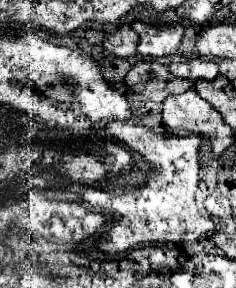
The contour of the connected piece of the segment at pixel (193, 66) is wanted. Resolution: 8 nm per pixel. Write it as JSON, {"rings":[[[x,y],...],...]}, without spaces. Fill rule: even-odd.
{"rings":[[[193,59],[193,61],[183,61],[181,65],[173,63],[169,69],[175,75],[179,75],[179,71],[181,71],[181,77],[187,77],[187,79],[199,79],[199,77],[213,79],[219,73],[217,63],[211,59]]]}

